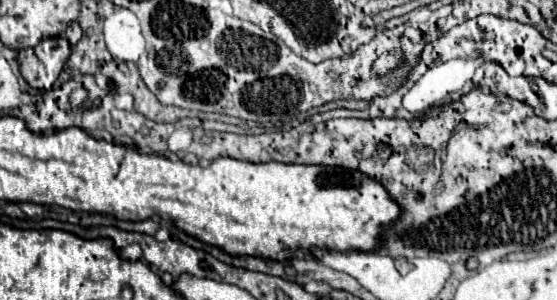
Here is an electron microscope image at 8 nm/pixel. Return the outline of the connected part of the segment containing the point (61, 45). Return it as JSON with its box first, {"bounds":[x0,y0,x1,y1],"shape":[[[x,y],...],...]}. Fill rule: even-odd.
{"bounds":[18,36,70,90],"shape":[[[64,36],[46,38],[34,48],[24,48],[18,52],[20,74],[30,88],[50,90],[56,82],[60,70],[70,56],[70,44]]]}

